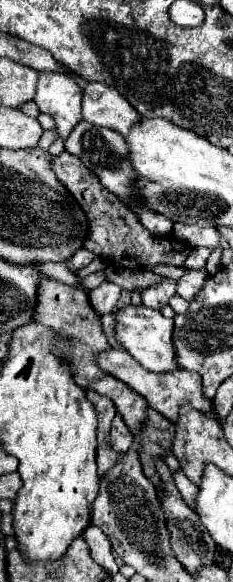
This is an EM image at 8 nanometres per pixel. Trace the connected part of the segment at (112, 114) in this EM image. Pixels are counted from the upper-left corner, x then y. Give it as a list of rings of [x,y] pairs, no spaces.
[[[103,82],[85,84],[81,114],[85,122],[111,128],[123,136],[131,130],[131,124],[139,120],[139,114],[135,114],[135,108],[131,108],[131,104],[115,88]]]

